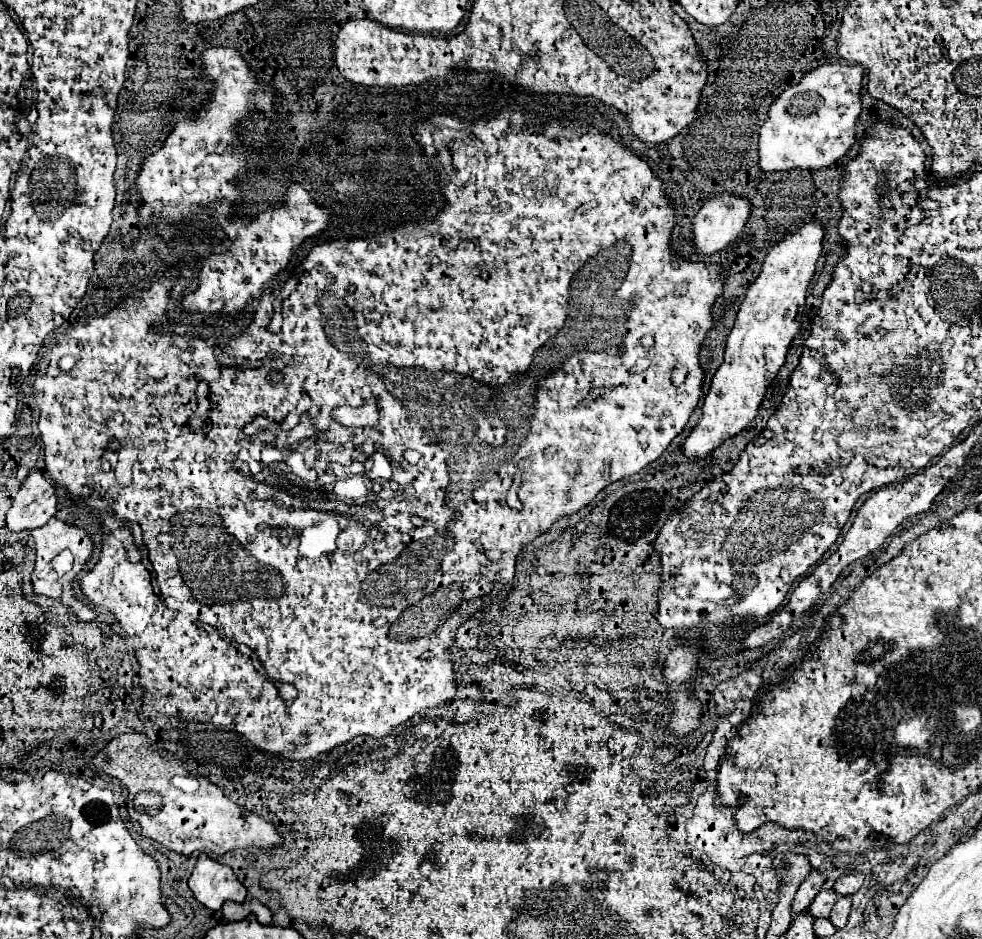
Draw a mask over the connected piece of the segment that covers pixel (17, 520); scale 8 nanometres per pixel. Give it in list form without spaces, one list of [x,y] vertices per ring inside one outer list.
[[[31,472],[23,480],[7,512],[7,528],[11,532],[39,528],[55,514],[55,506],[57,494],[53,484],[43,476],[43,472]]]

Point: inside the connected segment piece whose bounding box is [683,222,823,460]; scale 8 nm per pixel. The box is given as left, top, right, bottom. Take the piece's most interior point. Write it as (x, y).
(769, 317)

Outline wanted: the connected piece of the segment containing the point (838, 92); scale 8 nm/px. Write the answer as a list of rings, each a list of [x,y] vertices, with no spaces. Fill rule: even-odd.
[[[825,64],[809,74],[805,74],[799,84],[789,86],[781,96],[769,106],[767,122],[759,130],[759,164],[761,172],[785,172],[791,168],[823,168],[847,154],[855,142],[855,122],[861,112],[861,66],[847,64]]]

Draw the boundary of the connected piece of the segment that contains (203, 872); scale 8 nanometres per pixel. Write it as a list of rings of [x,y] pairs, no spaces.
[[[199,854],[189,888],[195,898],[211,910],[219,910],[227,900],[243,902],[247,896],[245,886],[235,878],[229,866],[211,860],[207,854]]]

